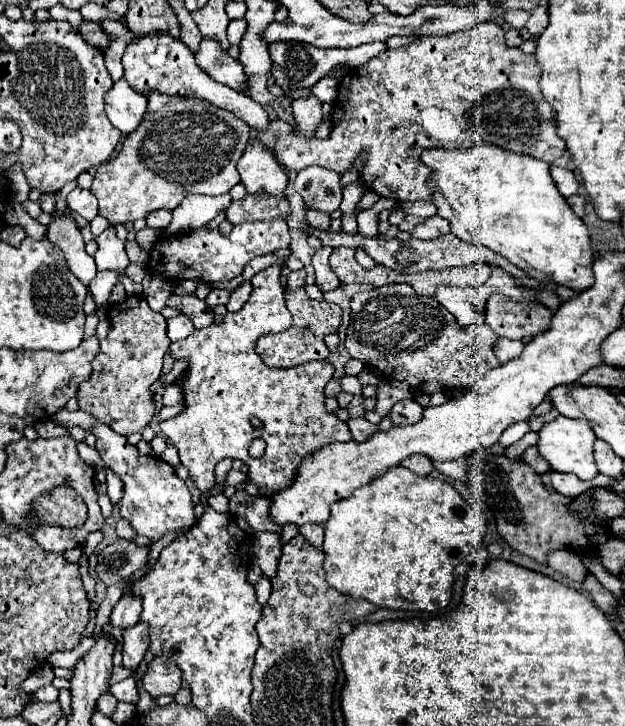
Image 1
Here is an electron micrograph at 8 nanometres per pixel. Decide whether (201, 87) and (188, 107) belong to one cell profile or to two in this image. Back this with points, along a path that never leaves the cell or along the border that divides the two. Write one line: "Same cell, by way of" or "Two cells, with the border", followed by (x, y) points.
Two cells, with the border (147, 95), (150, 95), (153, 91), (158, 91), (166, 96), (183, 96), (211, 102), (215, 107), (235, 114), (244, 122)

